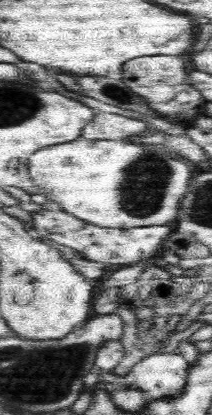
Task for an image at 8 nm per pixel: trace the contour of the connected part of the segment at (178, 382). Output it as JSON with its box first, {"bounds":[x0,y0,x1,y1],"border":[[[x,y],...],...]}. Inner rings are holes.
{"bounds":[101,352,190,399],"border":[[[156,352],[141,359],[128,375],[120,377],[103,371],[101,383],[117,383],[150,393],[153,399],[171,398],[184,389],[190,363],[182,354]]]}

